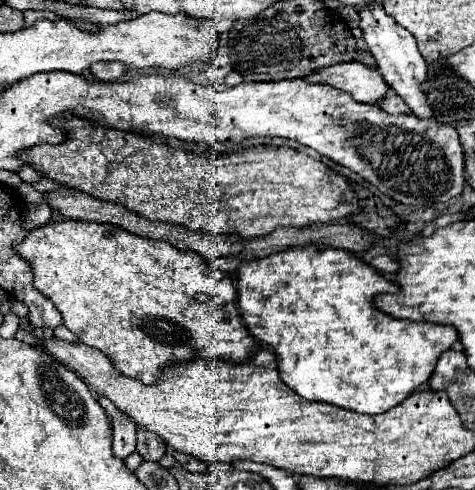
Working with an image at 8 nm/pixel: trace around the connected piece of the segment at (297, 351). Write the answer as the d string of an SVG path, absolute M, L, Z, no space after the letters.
M288 248L284 252L278 254L270 254L264 258L256 258L250 262L242 262L240 268L236 270L236 290L238 290L238 310L240 316L246 324L246 330L250 332L250 336L254 336L258 342L268 344L274 348L276 356L278 356L278 370L280 370L280 378L302 398L306 400L318 400L318 402L330 402L334 406L340 408L348 408L354 412L362 412L362 414L382 414L388 408L394 408L396 404L400 404L408 394L412 394L416 388L420 388L422 384L428 382L430 374L434 372L436 360L438 356L452 348L452 344L458 340L458 334L452 326L436 326L430 322L412 322L412 320L402 320L402 318L392 318L390 314L384 314L382 310L376 308L374 300L380 294L396 294L398 286L390 280L386 280L376 268L372 268L370 264L366 264L362 258L354 256L352 252L338 252L338 248Z

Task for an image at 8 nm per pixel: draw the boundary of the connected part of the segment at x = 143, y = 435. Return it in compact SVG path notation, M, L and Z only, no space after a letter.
M138 430L138 446L136 452L144 458L144 460L160 460L166 454L166 442L158 436L154 436L148 430Z

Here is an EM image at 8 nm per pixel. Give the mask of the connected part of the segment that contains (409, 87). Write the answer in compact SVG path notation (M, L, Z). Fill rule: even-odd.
M372 2L372 4L368 4L368 6L364 6L360 10L360 30L364 34L364 42L368 44L372 56L378 62L378 68L380 68L382 76L386 78L386 84L398 96L404 98L408 108L418 118L422 118L422 120L436 120L434 110L430 108L430 102L428 102L428 92L426 92L426 84L428 84L428 72L426 70L428 70L428 64L420 56L414 36L408 30L404 30L400 24L396 24L396 20L384 12L380 2Z

